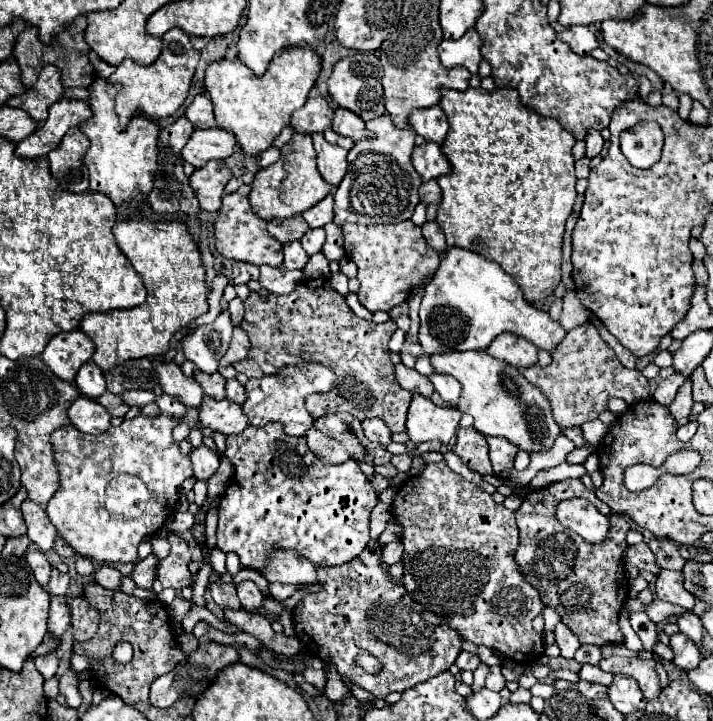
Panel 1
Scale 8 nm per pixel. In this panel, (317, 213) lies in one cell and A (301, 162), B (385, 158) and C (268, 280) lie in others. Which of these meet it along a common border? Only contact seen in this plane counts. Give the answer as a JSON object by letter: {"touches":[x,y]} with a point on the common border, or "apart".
{"A":{"touches":[317,202]},"B":{"touches":[333,206]},"C":"apart"}

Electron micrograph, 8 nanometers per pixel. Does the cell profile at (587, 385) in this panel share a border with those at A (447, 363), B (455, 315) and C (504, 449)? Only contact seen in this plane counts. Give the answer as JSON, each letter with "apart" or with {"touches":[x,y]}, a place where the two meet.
{"A":{"touches":[543,395]},"B":{"touches":[559,342]},"C":"apart"}

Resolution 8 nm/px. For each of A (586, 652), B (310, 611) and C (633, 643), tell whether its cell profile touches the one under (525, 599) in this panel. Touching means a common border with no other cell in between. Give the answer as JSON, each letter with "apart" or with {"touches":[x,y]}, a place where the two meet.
{"A":"apart","B":{"touches":[430,611]},"C":"apart"}

